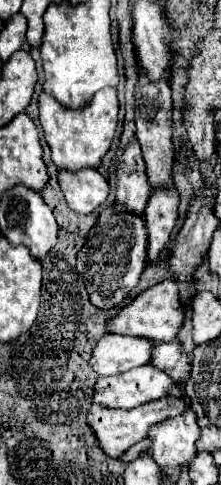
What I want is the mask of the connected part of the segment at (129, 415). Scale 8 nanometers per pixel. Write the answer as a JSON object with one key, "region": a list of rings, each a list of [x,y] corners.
{"region":[[[165,396],[161,400],[153,400],[149,404],[141,404],[131,410],[117,410],[117,408],[107,408],[103,404],[93,404],[93,408],[89,410],[89,424],[91,424],[93,432],[97,432],[97,440],[103,448],[103,452],[113,458],[119,458],[133,444],[147,438],[151,426],[155,426],[163,420],[181,416],[185,412],[185,408],[187,408],[187,402],[183,398],[173,398],[173,396]]]}

